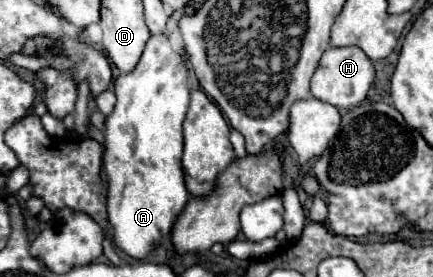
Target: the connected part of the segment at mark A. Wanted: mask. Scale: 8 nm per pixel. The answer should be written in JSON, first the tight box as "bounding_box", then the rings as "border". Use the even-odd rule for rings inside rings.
{"bounding_box":[103,35,191,259],"border":[[[151,35],[145,51],[131,73],[119,75],[113,81],[113,91],[117,97],[115,109],[105,119],[105,153],[103,165],[109,177],[107,213],[115,231],[115,243],[135,259],[147,259],[157,247],[159,237],[167,235],[173,221],[183,211],[189,201],[189,191],[183,179],[181,155],[183,155],[183,121],[189,109],[191,91],[187,85],[189,69],[183,57],[169,45],[167,35]]]}

